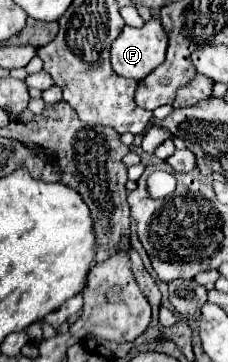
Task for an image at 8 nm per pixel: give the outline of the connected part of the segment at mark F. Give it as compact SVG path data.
M158 20L146 22L142 28L124 26L112 44L112 68L124 78L144 80L164 62L168 36Z

